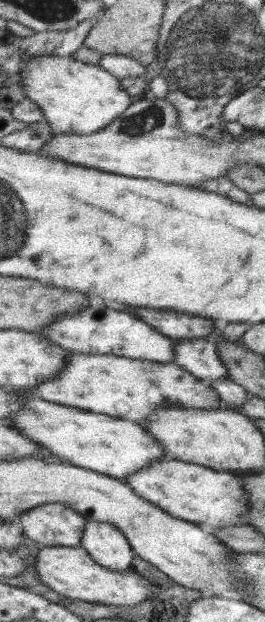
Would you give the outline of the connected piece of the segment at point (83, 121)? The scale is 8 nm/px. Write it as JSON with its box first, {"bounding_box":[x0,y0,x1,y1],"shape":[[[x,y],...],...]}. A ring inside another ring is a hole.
{"bounding_box":[22,57,137,135],"shape":[[[73,57],[33,58],[22,73],[27,98],[38,103],[55,133],[91,135],[121,117],[137,99],[122,87],[122,80],[100,65],[83,63]]]}

